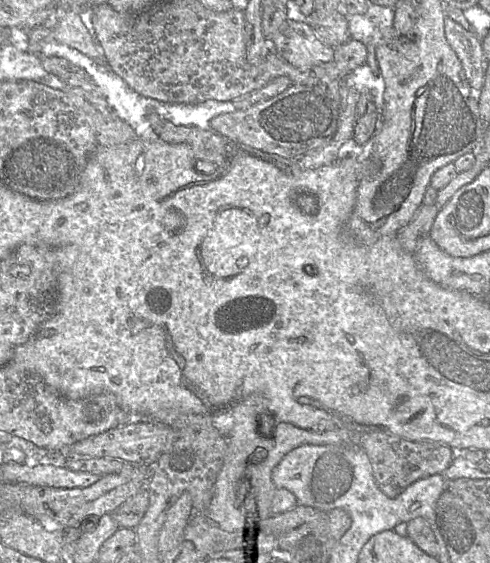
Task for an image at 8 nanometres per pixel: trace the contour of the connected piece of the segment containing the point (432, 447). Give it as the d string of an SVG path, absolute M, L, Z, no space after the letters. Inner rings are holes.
M375 430L360 436L358 441L349 441L359 444L366 452L373 470L374 478L388 497L398 496L413 482L434 474L443 474L451 464L457 451L450 446L435 441L412 441L386 430Z

